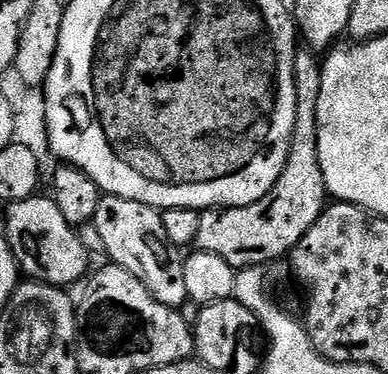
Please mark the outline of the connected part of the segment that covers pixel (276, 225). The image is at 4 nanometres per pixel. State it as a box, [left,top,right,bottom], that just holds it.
[194,50,329,269]

